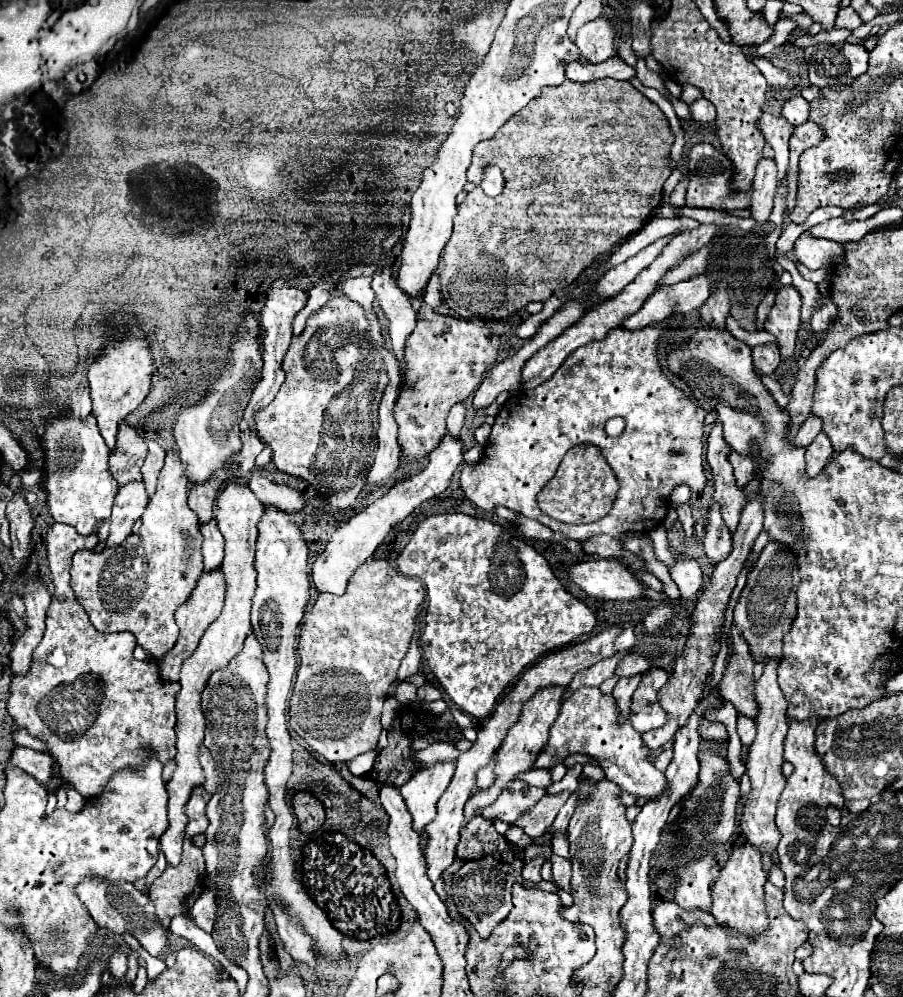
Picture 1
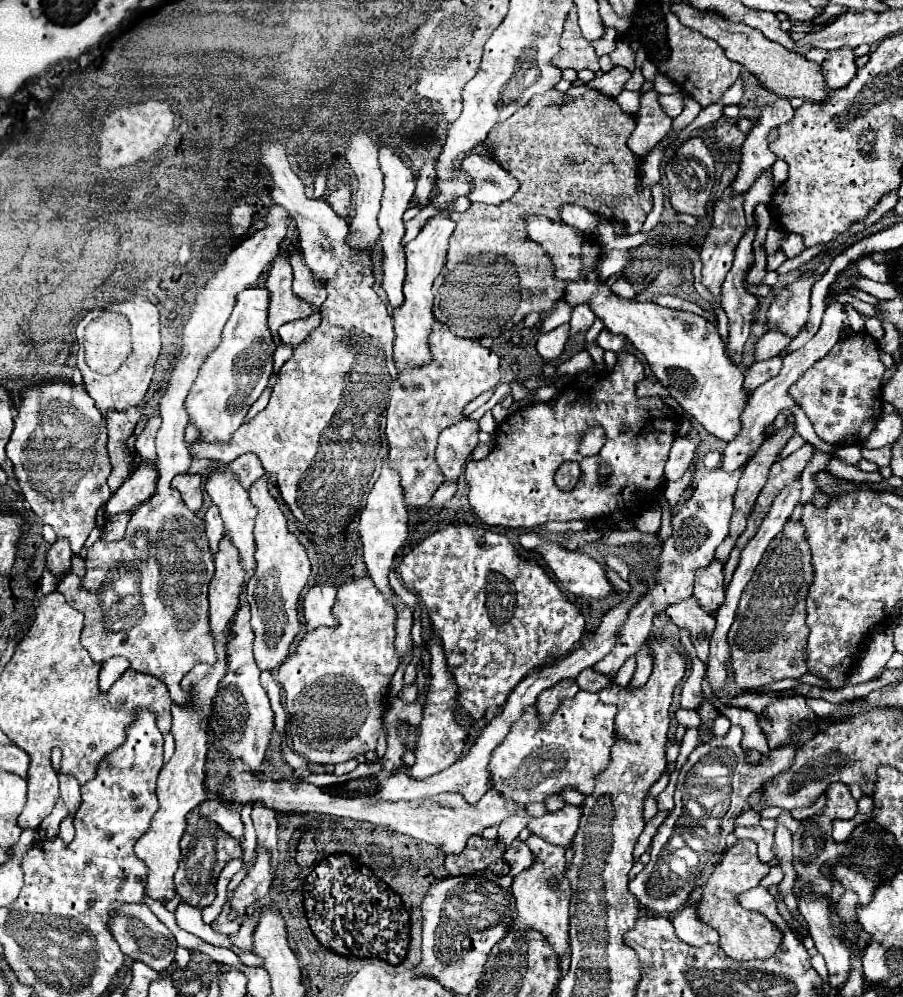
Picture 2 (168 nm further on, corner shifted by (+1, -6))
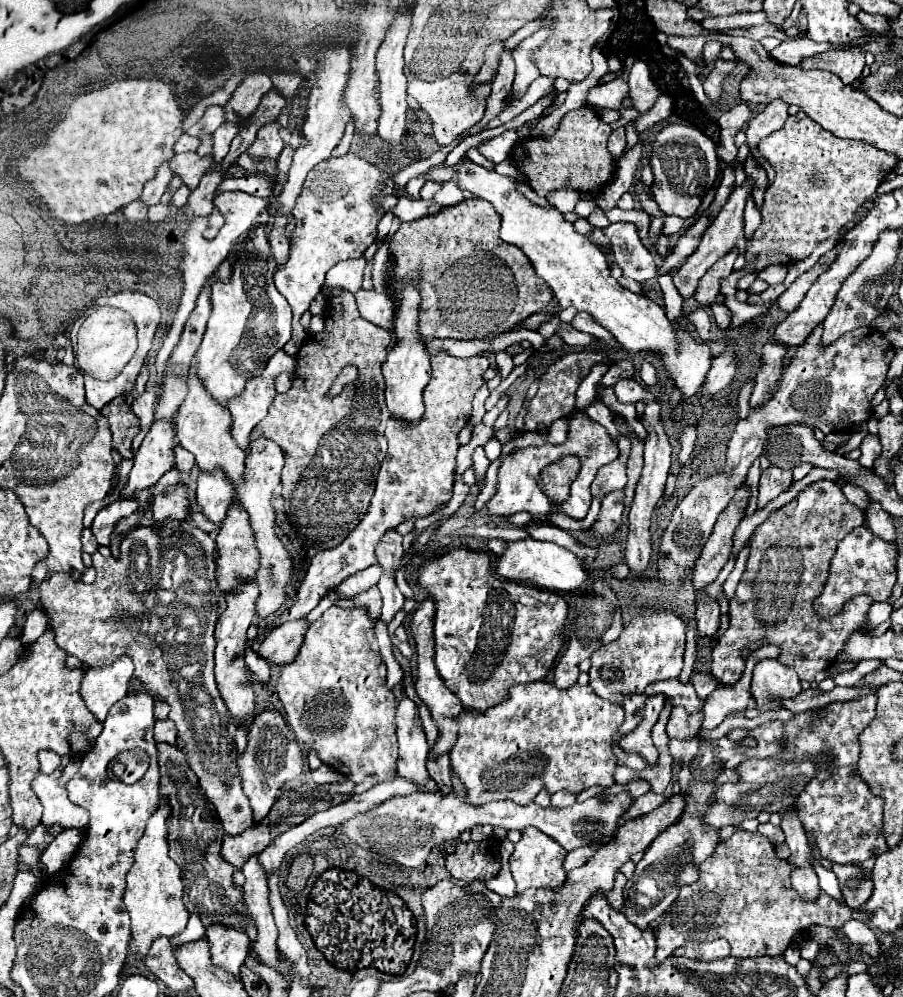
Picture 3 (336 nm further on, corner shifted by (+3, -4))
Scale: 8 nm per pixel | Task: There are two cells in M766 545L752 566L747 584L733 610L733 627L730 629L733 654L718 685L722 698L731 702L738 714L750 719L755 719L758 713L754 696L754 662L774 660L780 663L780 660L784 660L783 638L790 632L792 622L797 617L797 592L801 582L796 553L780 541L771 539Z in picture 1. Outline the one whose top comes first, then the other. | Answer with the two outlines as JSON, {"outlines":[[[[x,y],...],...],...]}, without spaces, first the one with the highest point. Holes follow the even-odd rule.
{"outlines":[[[[769,540],[747,576],[741,596],[733,610],[733,626],[745,640],[754,662],[784,660],[783,638],[797,617],[797,592],[801,582],[796,553],[780,541]]],[[[734,626],[731,627],[730,634],[732,634],[733,654],[728,660],[718,690],[722,694],[722,698],[733,704],[739,712],[738,714],[755,719],[758,709],[754,696],[754,661],[748,645],[746,645],[745,640],[741,639],[741,636],[738,636],[738,631]]]]}

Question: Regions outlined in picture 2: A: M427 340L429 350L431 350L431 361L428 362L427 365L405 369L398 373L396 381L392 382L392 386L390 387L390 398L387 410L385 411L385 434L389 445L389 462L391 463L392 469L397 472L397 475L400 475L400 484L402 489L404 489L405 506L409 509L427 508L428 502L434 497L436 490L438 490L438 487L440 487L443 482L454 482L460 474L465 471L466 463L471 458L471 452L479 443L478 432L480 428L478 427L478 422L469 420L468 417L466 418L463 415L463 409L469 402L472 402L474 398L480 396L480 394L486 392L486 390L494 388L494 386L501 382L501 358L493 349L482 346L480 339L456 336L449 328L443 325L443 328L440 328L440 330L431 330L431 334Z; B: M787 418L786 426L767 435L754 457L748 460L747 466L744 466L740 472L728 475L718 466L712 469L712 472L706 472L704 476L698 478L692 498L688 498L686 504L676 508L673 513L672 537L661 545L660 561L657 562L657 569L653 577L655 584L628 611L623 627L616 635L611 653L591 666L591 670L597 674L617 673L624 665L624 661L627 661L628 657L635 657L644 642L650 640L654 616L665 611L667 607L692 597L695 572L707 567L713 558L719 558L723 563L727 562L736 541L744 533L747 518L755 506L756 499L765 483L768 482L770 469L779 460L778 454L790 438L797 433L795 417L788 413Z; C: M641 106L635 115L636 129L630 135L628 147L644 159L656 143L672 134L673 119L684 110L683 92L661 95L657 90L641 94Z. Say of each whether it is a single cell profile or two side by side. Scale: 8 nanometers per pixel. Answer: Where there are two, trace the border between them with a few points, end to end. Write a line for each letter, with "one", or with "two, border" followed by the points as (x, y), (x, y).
A: two, border (465, 417), (446, 427), (437, 437), (434, 461), (443, 481)
B: two, border (740, 472), (732, 497), (732, 512), (728, 523), (728, 530), (714, 552), (715, 557)
C: two, border (661, 95), (658, 99), (661, 108), (672, 119)

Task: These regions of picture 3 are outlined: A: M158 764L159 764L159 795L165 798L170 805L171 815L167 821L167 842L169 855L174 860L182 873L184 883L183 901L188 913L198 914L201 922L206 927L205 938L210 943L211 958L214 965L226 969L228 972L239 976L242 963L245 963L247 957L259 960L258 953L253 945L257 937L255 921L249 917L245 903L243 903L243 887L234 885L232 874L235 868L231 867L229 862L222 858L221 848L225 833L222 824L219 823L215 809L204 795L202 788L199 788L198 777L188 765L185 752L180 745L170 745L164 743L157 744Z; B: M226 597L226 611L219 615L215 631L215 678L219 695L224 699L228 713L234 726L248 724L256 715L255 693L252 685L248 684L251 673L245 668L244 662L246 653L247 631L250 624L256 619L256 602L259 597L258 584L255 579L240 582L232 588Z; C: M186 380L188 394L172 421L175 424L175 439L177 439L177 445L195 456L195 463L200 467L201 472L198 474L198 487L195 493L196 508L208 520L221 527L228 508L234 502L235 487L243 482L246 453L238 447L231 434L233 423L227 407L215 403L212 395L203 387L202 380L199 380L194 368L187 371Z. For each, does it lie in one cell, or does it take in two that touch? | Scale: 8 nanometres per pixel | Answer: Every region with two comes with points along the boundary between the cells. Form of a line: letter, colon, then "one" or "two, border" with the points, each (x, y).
A: two, border (206, 927), (216, 922), (242, 931), (248, 937), (249, 954)
B: one
C: two, border (201, 471), (211, 471), (214, 468), (220, 468), (235, 486)

